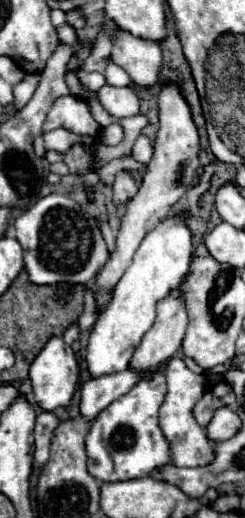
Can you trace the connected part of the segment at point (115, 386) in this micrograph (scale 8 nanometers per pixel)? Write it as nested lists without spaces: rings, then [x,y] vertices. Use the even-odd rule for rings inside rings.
[[[127,368],[117,374],[91,378],[83,384],[81,390],[81,414],[85,418],[97,418],[103,408],[107,408],[119,396],[127,394],[139,380],[143,380],[143,376],[145,372]]]

